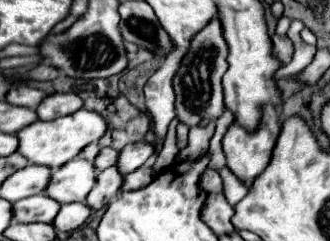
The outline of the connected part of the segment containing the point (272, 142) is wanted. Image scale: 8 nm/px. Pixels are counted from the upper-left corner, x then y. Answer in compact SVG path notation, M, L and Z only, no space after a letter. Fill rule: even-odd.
M266 106L264 108L264 118L262 118L262 124L258 126L256 132L246 132L244 128L240 128L238 124L232 124L222 140L222 146L224 146L224 156L226 156L226 166L238 176L238 180L250 190L254 180L266 170L266 166L270 164L272 160L272 150L276 146L276 140L278 140L278 134L280 134L280 122L278 122L278 114L274 112L274 108Z

